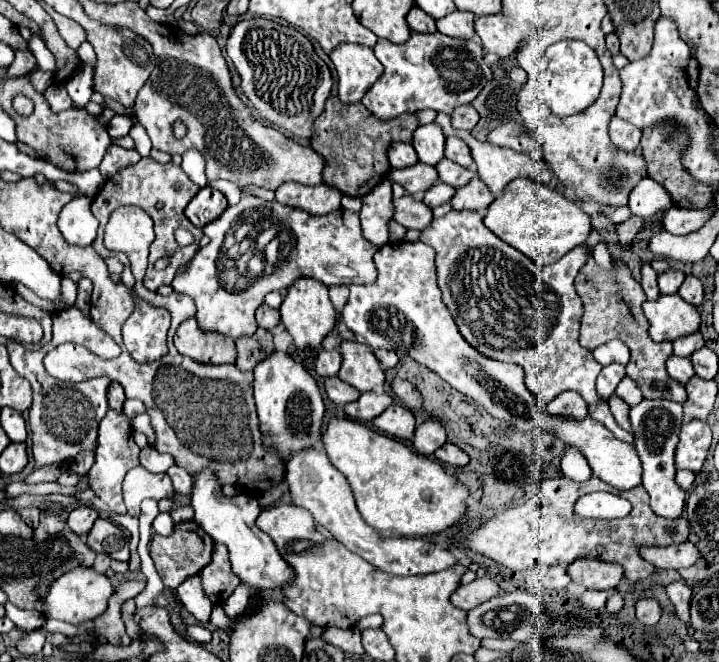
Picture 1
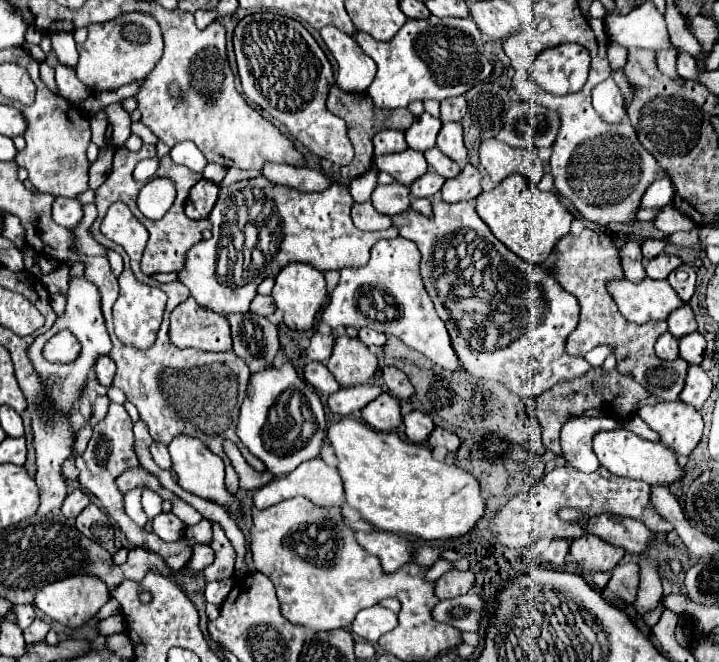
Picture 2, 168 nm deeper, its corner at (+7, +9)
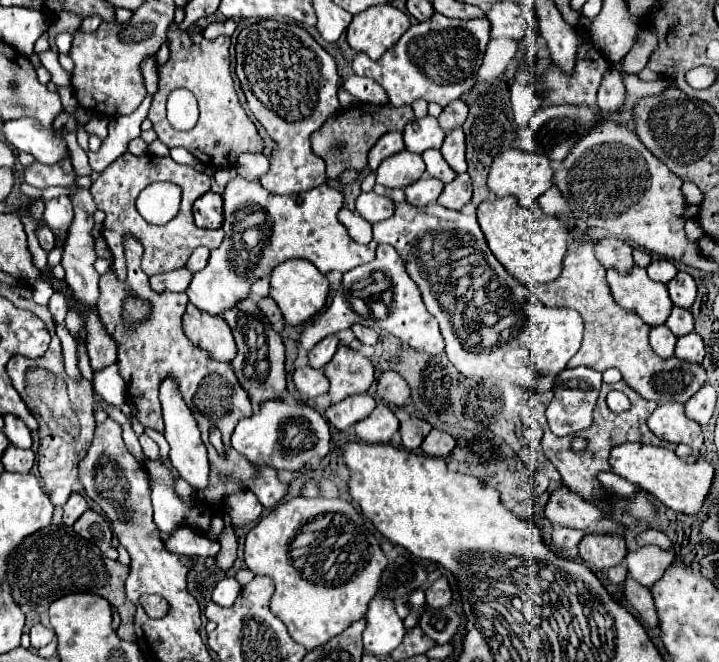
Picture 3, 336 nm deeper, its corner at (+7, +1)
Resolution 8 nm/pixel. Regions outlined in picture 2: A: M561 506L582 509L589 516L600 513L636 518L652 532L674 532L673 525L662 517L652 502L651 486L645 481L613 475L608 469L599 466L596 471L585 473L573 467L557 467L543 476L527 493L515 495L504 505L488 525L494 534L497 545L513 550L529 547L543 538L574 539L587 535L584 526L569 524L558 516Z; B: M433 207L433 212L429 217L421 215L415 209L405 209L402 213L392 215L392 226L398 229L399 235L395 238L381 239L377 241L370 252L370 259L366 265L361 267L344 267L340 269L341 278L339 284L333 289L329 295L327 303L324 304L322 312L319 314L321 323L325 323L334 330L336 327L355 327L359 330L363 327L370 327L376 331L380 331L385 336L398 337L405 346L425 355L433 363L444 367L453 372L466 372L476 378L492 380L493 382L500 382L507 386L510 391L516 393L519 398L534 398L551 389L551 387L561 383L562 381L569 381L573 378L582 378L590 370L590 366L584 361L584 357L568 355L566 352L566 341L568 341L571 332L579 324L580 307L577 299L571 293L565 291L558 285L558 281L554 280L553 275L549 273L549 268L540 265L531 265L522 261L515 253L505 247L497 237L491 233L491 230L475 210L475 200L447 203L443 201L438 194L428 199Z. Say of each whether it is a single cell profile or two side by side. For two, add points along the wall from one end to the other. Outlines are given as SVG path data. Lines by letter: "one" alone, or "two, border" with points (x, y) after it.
A: one
B: two, border (399, 236), (416, 245), (420, 255), (420, 279), (436, 314), (444, 323), (462, 371)

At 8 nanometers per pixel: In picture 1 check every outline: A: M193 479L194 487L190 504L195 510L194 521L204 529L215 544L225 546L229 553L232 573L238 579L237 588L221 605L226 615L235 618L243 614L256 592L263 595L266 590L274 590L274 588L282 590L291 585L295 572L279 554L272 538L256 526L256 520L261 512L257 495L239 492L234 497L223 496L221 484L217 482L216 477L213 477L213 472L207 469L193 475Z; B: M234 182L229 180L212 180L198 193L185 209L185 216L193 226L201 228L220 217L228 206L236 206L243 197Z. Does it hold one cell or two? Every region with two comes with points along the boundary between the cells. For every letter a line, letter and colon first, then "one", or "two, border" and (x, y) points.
A: one
B: two, border (208, 185), (220, 191), (229, 205)

